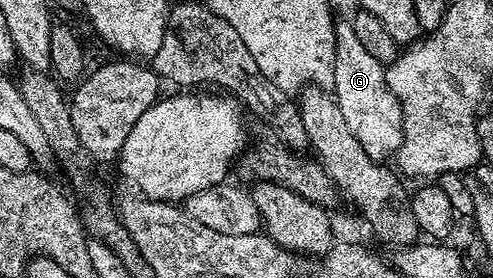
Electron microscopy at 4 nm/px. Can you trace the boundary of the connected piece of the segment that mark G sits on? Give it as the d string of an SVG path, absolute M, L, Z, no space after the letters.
M338 20L335 24L335 47L334 47L334 81L331 84L333 96L338 107L341 109L346 125L353 131L353 135L360 141L362 148L374 160L384 162L391 155L394 156L403 140L403 114L396 95L388 89L384 73L386 68L379 60L367 53L355 35L353 24L350 20Z

